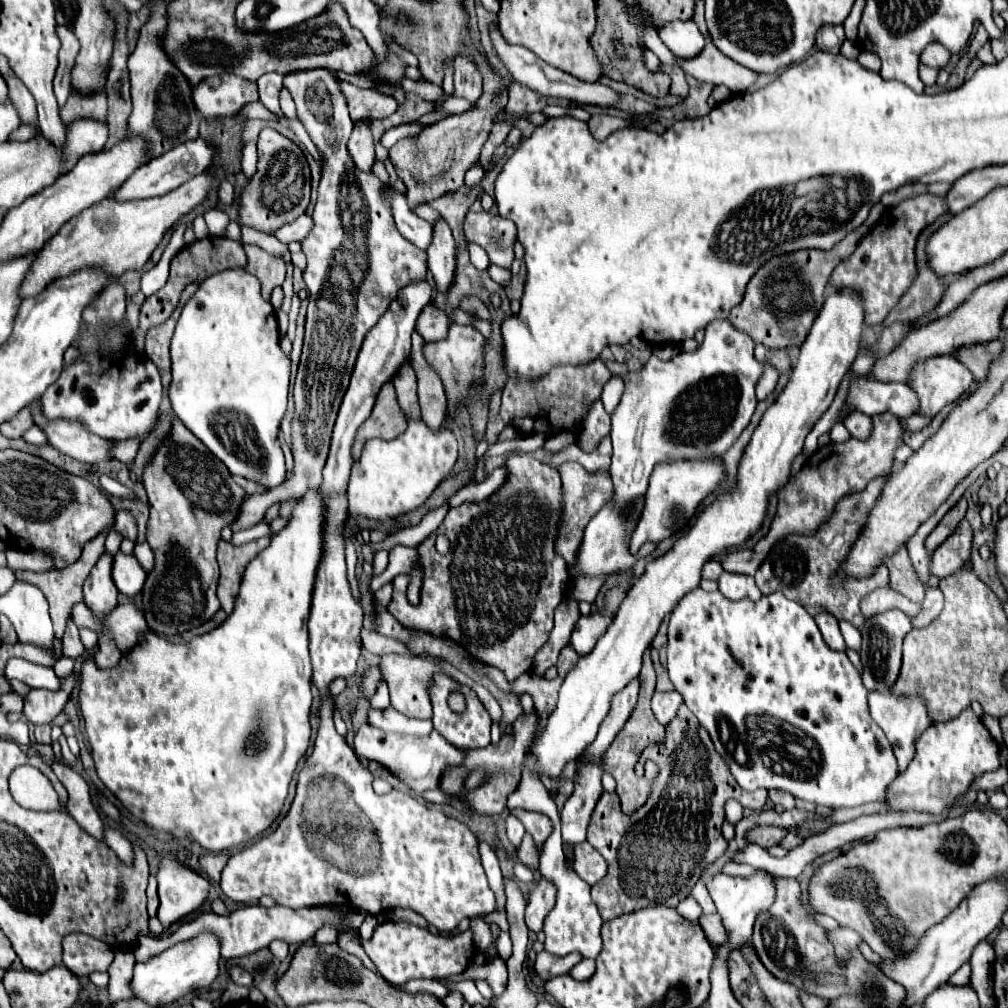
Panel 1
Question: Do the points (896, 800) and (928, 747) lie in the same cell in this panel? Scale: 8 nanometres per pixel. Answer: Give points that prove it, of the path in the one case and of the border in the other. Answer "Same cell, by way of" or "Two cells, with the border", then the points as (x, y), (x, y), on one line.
Same cell, by way of (921, 775)

